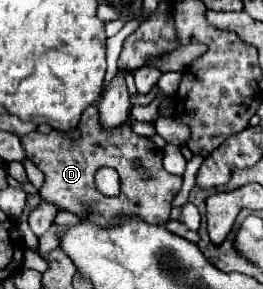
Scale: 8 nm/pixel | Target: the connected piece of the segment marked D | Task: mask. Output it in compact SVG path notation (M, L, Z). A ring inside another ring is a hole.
M91 105L79 123L79 139L71 139L61 131L41 135L37 131L23 135L21 143L29 161L33 161L45 175L45 183L39 195L51 203L57 203L63 211L71 211L81 219L91 219L95 225L111 227L119 217L139 217L151 225L163 225L169 221L171 201L181 189L181 177L163 169L161 161L153 161L153 143L147 137L139 137L131 131L133 119L113 131L99 127L97 107ZM101 167L113 167L119 173L119 195L107 197L95 187L95 171Z

